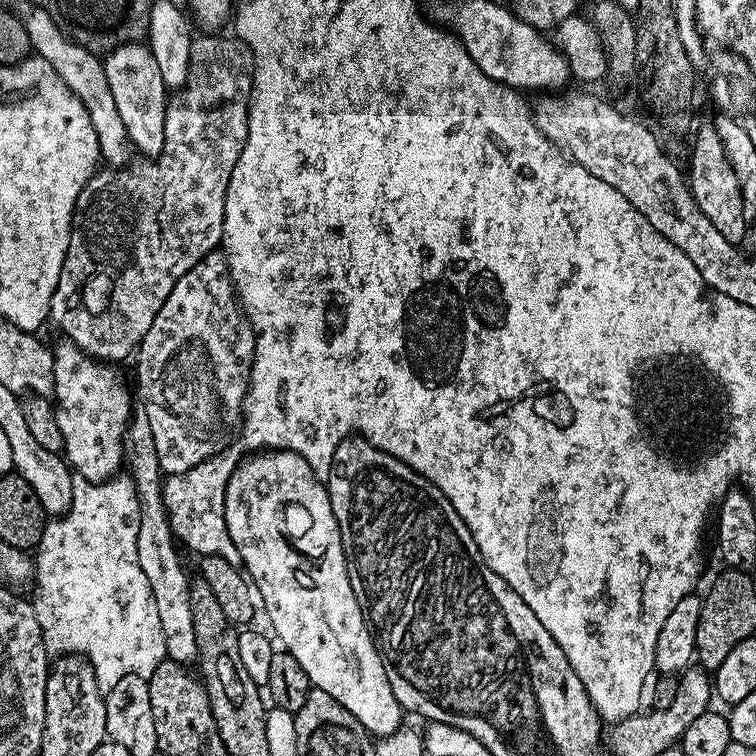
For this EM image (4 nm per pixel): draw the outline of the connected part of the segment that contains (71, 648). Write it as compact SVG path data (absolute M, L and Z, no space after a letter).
M78 475L72 477L72 504L67 512L59 518L52 518L44 525L44 533L40 543L34 549L34 589L36 596L32 600L32 608L38 618L38 626L44 635L44 645L50 654L57 657L69 654L83 656L92 666L92 672L96 675L96 684L101 690L107 690L118 686L122 678L127 676L152 676L156 667L165 660L168 651L162 634L162 621L158 618L158 606L154 606L154 594L150 594L150 582L146 582L146 574L142 574L142 566L136 561L136 539L138 538L138 526L140 525L140 503L136 497L136 488L131 479L113 478L111 480L83 480Z

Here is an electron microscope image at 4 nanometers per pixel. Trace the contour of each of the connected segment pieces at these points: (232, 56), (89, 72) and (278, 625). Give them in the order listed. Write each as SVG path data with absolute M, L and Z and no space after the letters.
M200 34L193 39L188 83L169 99L164 148L154 163L145 163L148 165L141 172L129 176L104 176L88 183L78 194L64 266L68 270L100 268L100 272L94 273L84 288L56 288L51 296L49 319L66 334L69 343L98 362L119 364L131 350L133 353L146 330L150 330L158 310L162 310L162 302L170 298L178 278L221 247L226 190L246 142L248 100L252 97L252 52L238 38L224 35L228 34Z
M39 3L20 4L14 8L15 15L20 17L22 26L32 43L32 52L40 56L62 78L65 86L86 106L86 114L90 114L90 122L94 126L94 134L98 136L100 159L106 165L120 164L124 155L130 152L130 141L126 134L126 126L122 126L122 117L118 115L118 106L114 103L114 94L110 94L110 82L106 82L104 61L97 53L83 48L57 26L54 18L46 14Z
M264 450L259 454L252 454L241 459L240 465L230 474L228 485L222 493L226 530L230 534L230 542L234 542L234 546L238 546L240 564L258 593L259 603L261 600L265 610L268 611L268 620L272 623L273 630L276 631L277 637L275 636L275 639L277 641L280 639L284 643L281 644L283 651L289 652L298 662L298 666L302 666L302 670L308 675L309 685L318 690L326 690L326 694L330 694L330 698L334 698L342 706L346 706L346 710L350 710L350 714L354 714L354 718L358 718L358 722L362 722L364 729L373 737L381 738L394 735L402 727L402 721L400 721L402 709L398 698L394 698L394 690L390 690L390 678L386 678L386 666L380 657L380 649L374 639L374 633L365 617L363 608L360 606L360 600L352 589L352 578L346 570L344 543L341 538L342 530L334 518L334 510L330 506L325 481L320 478L316 479L318 481L314 479L316 479L315 475L311 466L306 462L306 458L302 458L295 451Z

